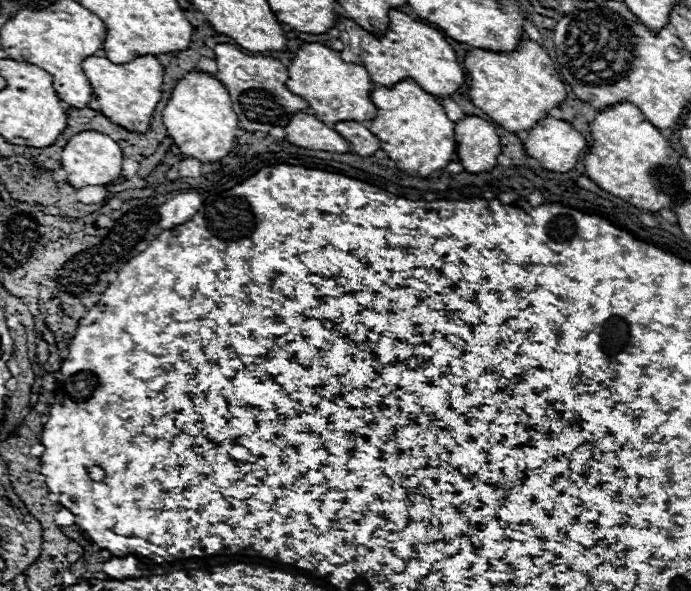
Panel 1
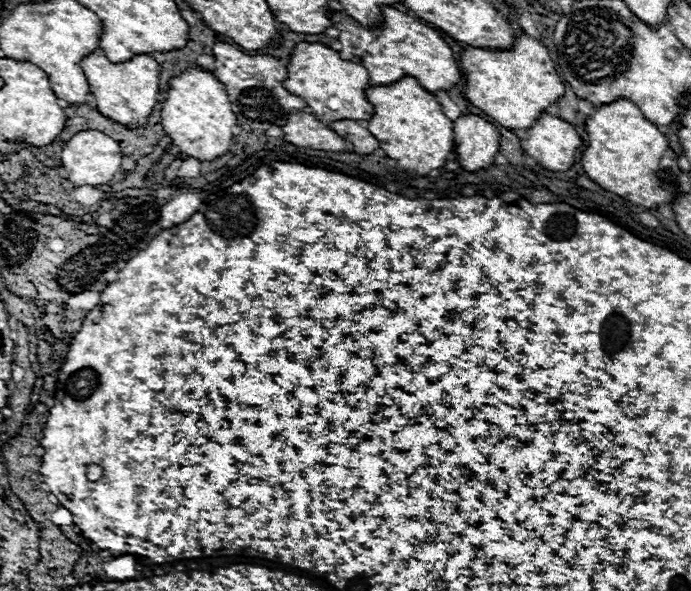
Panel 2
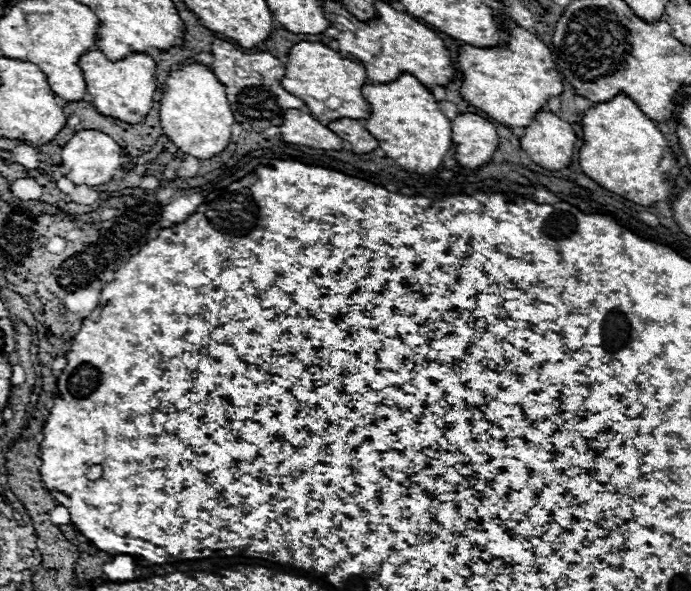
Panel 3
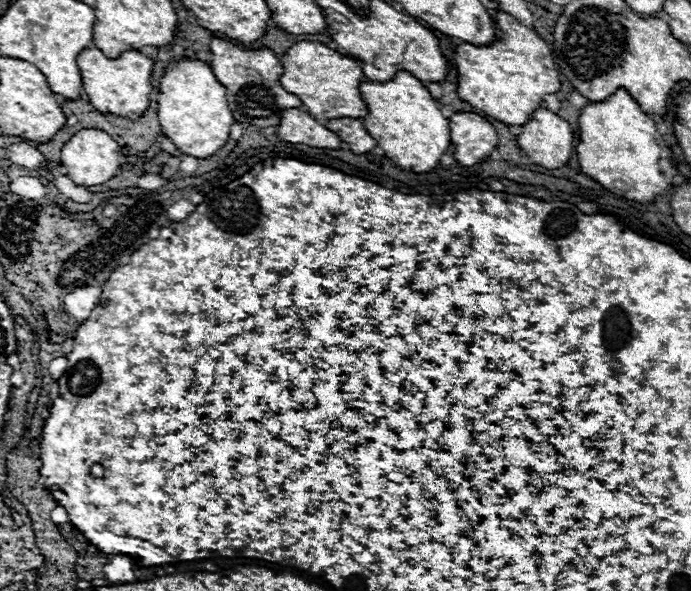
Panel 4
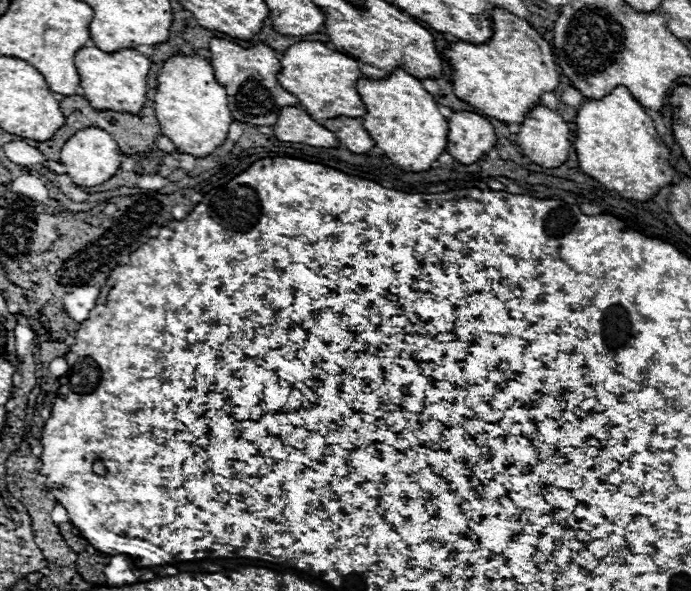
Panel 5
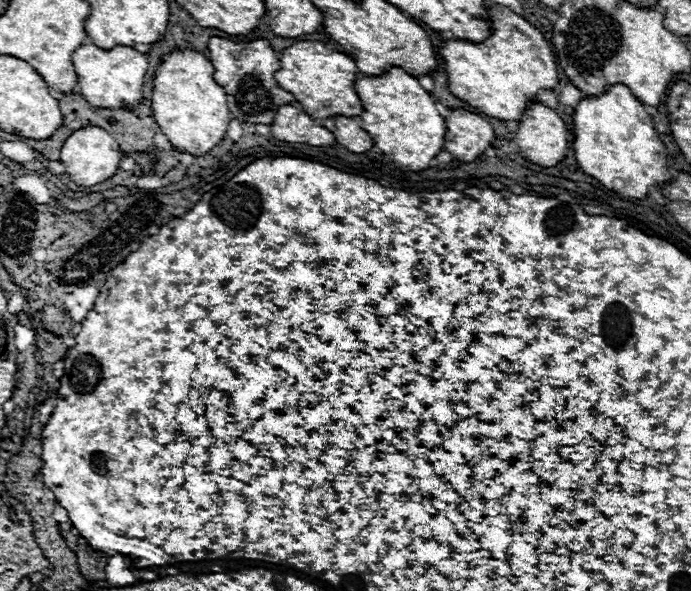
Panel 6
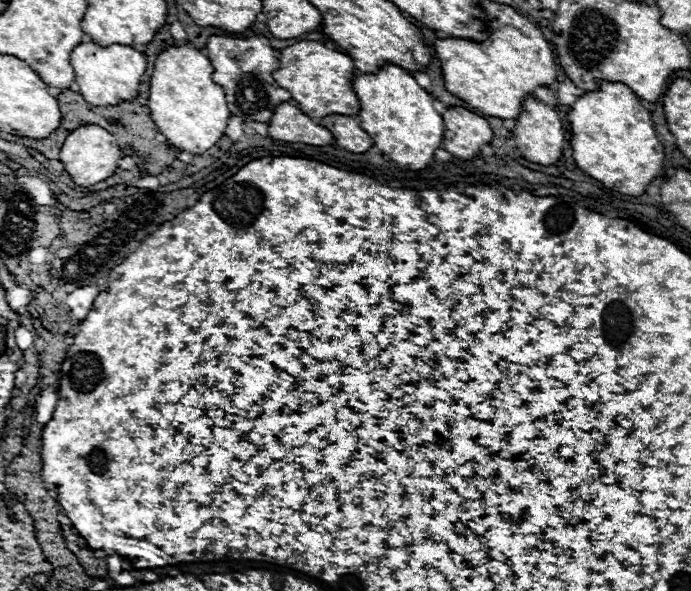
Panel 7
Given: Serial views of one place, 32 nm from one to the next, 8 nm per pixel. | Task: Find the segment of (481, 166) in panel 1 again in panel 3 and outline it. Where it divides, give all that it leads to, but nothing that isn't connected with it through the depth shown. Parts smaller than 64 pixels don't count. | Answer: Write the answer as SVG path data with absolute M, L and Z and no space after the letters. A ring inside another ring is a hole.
M460 114L452 120L452 154L464 168L480 168L492 160L498 134L492 122L476 114Z

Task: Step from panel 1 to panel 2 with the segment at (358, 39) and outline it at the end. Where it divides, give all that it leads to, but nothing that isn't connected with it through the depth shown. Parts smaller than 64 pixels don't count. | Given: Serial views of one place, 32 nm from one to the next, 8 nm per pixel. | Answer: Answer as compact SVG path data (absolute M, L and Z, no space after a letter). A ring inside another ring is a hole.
M394 8L384 10L386 22L382 28L362 28L356 20L352 20L344 12L332 12L334 18L334 28L338 28L342 34L338 36L342 44L342 56L346 56L352 62L362 64L368 70L368 76L374 84L392 84L398 82L404 76L412 76L426 88L430 94L436 90L452 90L460 80L462 72L458 68L458 62L454 60L452 48L444 42L440 32L434 28L428 28L414 20L412 16L398 12Z

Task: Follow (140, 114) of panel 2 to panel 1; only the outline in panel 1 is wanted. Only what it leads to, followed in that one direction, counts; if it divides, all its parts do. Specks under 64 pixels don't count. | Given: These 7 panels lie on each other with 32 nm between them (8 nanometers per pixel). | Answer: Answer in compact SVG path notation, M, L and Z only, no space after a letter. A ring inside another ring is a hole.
M90 56L84 60L82 68L94 88L98 110L106 118L114 120L114 124L122 124L128 132L146 132L146 128L150 128L150 120L162 98L164 86L164 66L156 56L138 56L128 64L112 64L104 56Z

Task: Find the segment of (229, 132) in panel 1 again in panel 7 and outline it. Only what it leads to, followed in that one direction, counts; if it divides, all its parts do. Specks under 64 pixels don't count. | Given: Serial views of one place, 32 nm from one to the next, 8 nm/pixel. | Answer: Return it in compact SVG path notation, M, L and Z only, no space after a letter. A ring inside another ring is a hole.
M190 44L170 46L158 56L150 80L148 108L152 120L168 138L168 142L180 152L186 150L190 154L204 154L206 150L210 150L224 136L224 130L232 116L226 106L226 94L222 86L214 84L212 80L210 60Z

